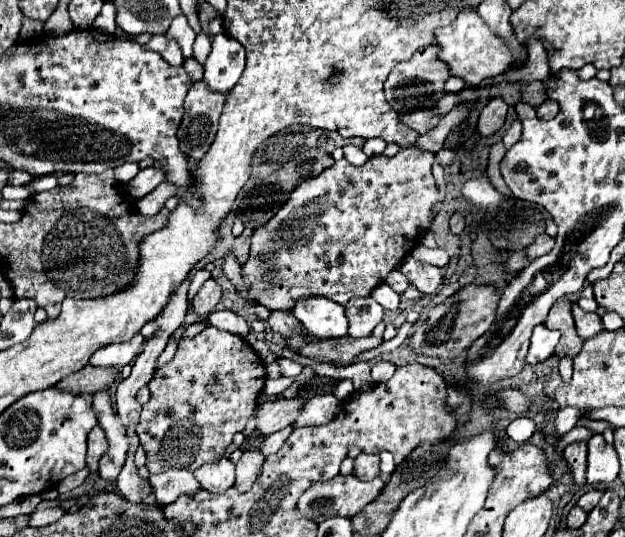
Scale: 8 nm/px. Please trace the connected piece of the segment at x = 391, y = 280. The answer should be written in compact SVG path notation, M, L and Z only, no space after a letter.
M392 270L390 274L388 274L388 278L386 278L386 284L394 290L394 292L398 292L398 294L402 294L404 290L406 290L406 278L404 278L404 274L400 272L400 270Z

